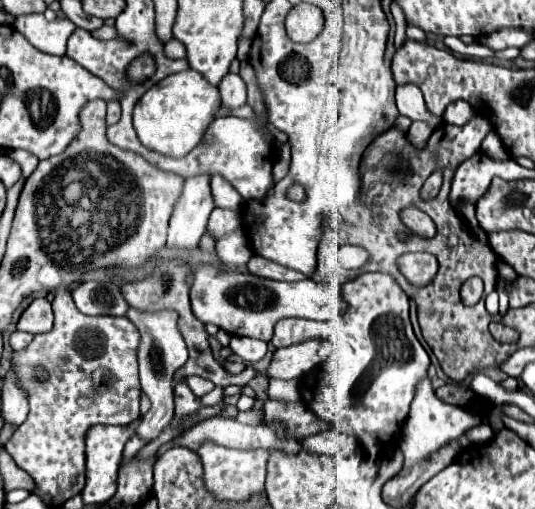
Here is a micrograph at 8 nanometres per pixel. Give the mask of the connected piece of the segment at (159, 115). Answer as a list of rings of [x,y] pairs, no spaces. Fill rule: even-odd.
[[[185,69],[161,79],[161,83],[153,85],[137,101],[133,111],[133,125],[139,141],[145,147],[169,157],[185,157],[193,147],[197,147],[197,141],[201,141],[201,135],[205,133],[205,127],[209,127],[209,123],[213,121],[217,107],[217,87],[211,87],[197,71]]]

